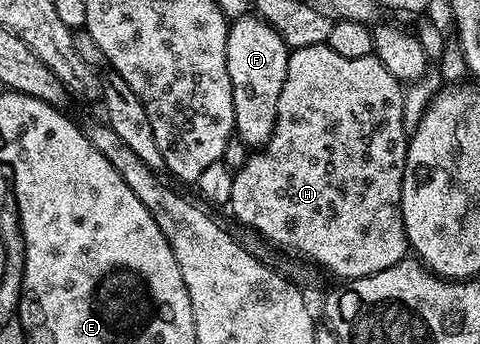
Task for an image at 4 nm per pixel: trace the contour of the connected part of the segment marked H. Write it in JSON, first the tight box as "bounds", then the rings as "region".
{"bounds":[228,45,408,281],"region":[[[320,45],[296,47],[288,57],[288,73],[284,77],[284,89],[280,89],[280,105],[276,113],[276,125],[272,129],[272,137],[265,147],[255,150],[239,171],[234,172],[232,181],[232,197],[228,204],[231,211],[240,222],[254,231],[259,231],[270,243],[278,247],[287,247],[290,251],[299,251],[306,259],[319,263],[326,271],[335,275],[335,280],[349,281],[368,277],[372,273],[380,273],[380,269],[388,269],[396,265],[401,259],[407,258],[408,244],[406,230],[402,220],[402,182],[406,168],[406,148],[408,146],[408,132],[404,129],[404,87],[376,56],[368,57],[340,57],[336,49]]]}

